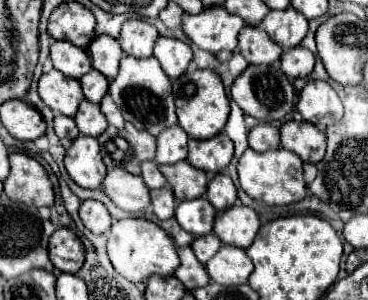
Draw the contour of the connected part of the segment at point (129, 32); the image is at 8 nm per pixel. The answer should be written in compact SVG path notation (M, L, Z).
M129 19L123 23L121 31L121 49L127 55L133 57L151 57L153 55L153 43L159 37L157 29L141 19Z

